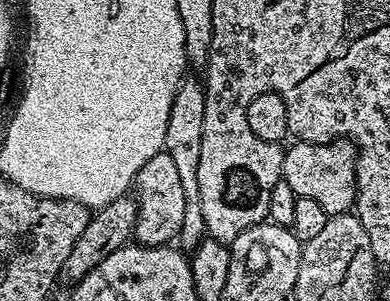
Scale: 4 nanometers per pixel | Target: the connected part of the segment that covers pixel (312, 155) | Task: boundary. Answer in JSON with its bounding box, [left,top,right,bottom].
[282,141,357,216]

